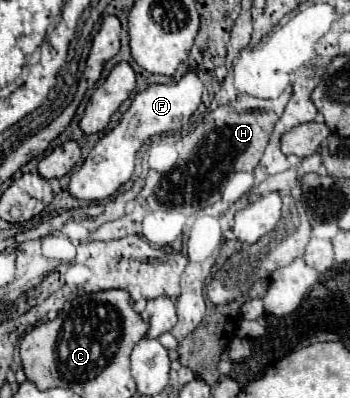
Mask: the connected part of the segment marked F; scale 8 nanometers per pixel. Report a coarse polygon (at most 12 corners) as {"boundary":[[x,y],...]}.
{"boundary":[[204,85],[136,93],[120,123],[70,175],[84,201],[110,197],[132,177],[136,151],[156,133],[186,125]]}

